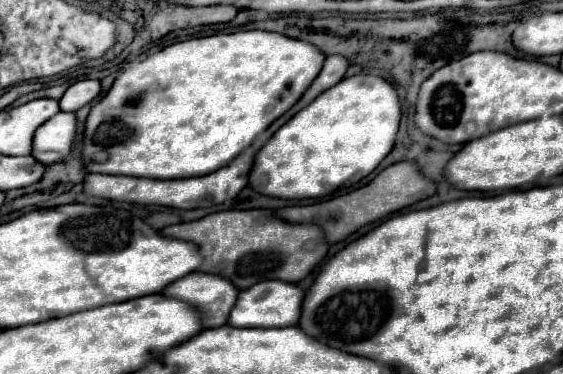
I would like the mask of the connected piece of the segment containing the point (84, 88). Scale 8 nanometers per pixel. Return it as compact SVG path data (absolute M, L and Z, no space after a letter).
M80 80L72 84L66 94L60 98L60 108L64 112L76 112L82 106L94 102L100 96L100 82L98 80Z

